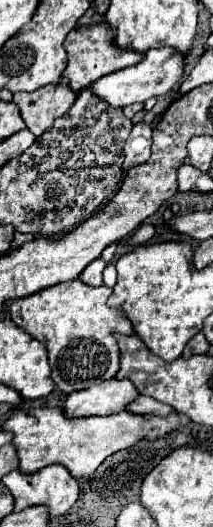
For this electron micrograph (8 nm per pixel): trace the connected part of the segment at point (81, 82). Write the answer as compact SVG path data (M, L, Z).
M106 22L80 26L80 28L72 30L68 34L66 42L64 42L64 48L68 52L68 66L64 70L64 80L68 82L68 86L74 92L90 86L94 80L98 80L98 78L102 78L102 76L106 76L110 72L116 72L116 70L122 70L126 66L138 64L142 60L142 54L130 52L130 50L120 50L114 44L114 30Z

